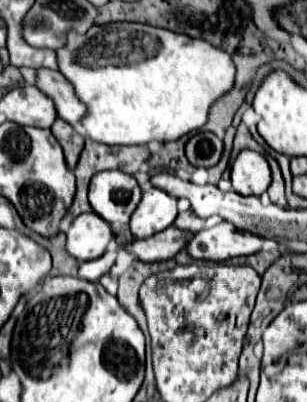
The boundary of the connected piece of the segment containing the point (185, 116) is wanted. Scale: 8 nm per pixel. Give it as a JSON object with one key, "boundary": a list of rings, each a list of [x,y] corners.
{"boundary":[[[112,22],[112,24],[104,24],[104,26],[94,24],[86,34],[70,32],[66,46],[60,48],[56,54],[58,54],[60,72],[68,78],[68,82],[74,84],[78,98],[88,106],[88,114],[82,120],[82,132],[88,138],[92,138],[96,142],[102,142],[102,144],[110,144],[110,146],[112,144],[120,144],[120,146],[148,144],[152,140],[172,142],[172,140],[182,138],[184,134],[200,130],[208,122],[210,108],[216,104],[216,100],[220,100],[224,94],[228,94],[232,90],[234,76],[236,76],[236,66],[232,64],[232,56],[228,56],[228,52],[224,52],[222,48],[216,48],[216,46],[212,46],[206,40],[200,40],[200,38],[190,38],[190,36],[176,34],[176,32],[170,32],[170,30],[164,30],[164,28],[154,28],[154,26],[146,26],[146,24],[134,24],[134,22]]]}

